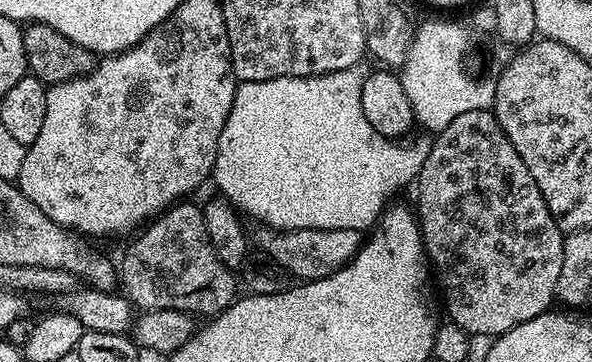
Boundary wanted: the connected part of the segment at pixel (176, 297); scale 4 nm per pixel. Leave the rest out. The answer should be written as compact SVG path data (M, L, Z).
M175 203L157 214L137 234L139 237L127 247L126 254L122 257L122 265L120 261L120 289L125 296L129 297L130 304L142 311L175 309L191 315L199 315L198 313L217 315L235 300L234 281L236 285L236 277L216 255L208 239L208 227L204 223L201 208L197 204L195 206L182 204L186 203Z

